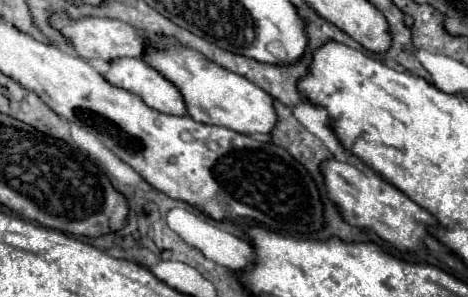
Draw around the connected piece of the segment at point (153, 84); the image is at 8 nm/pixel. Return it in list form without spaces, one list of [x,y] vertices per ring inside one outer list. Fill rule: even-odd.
[[[129,57],[113,59],[109,61],[109,71],[103,77],[111,81],[111,85],[115,87],[139,95],[147,107],[159,113],[167,115],[187,113],[179,89],[141,59],[129,59]]]

